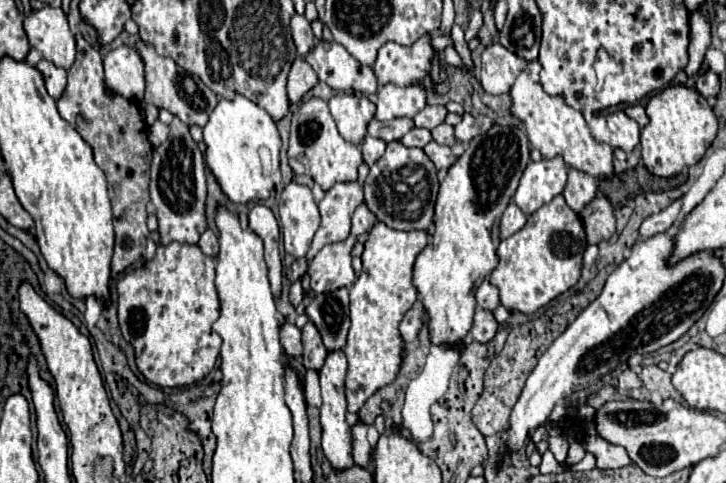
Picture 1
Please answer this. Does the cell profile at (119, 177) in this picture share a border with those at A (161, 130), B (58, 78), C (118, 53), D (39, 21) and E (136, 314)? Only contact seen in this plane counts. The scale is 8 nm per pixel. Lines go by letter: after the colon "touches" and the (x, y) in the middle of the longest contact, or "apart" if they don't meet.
A: touches (148, 139)
B: touches (65, 86)
C: touches (110, 90)
D: touches (76, 52)
E: touches (128, 269)

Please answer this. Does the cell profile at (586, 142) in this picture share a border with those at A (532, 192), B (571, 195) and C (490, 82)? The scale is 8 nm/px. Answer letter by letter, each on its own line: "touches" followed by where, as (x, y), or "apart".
A: touches (561, 157)
B: touches (582, 171)
C: touches (517, 77)

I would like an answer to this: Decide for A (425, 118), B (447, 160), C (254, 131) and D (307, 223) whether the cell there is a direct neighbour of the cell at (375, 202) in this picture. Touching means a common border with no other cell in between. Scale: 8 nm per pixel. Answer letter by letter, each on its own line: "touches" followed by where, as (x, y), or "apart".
A: apart
B: touches (430, 159)
C: apart
D: apart

